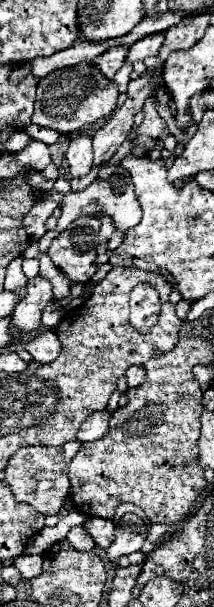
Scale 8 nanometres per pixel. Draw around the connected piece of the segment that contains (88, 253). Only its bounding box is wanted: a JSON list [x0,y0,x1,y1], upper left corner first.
[48,217,100,281]

